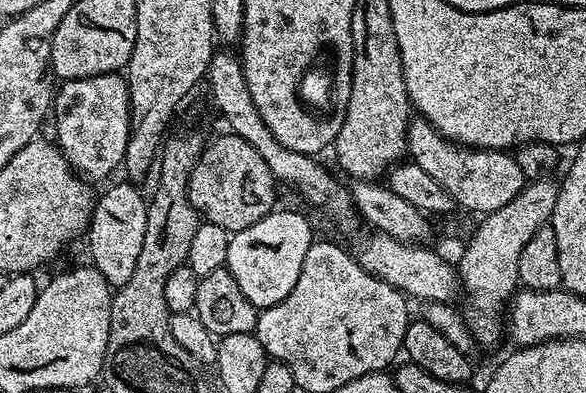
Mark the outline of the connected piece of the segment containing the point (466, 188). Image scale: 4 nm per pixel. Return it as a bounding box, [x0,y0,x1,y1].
[407,117,527,213]

